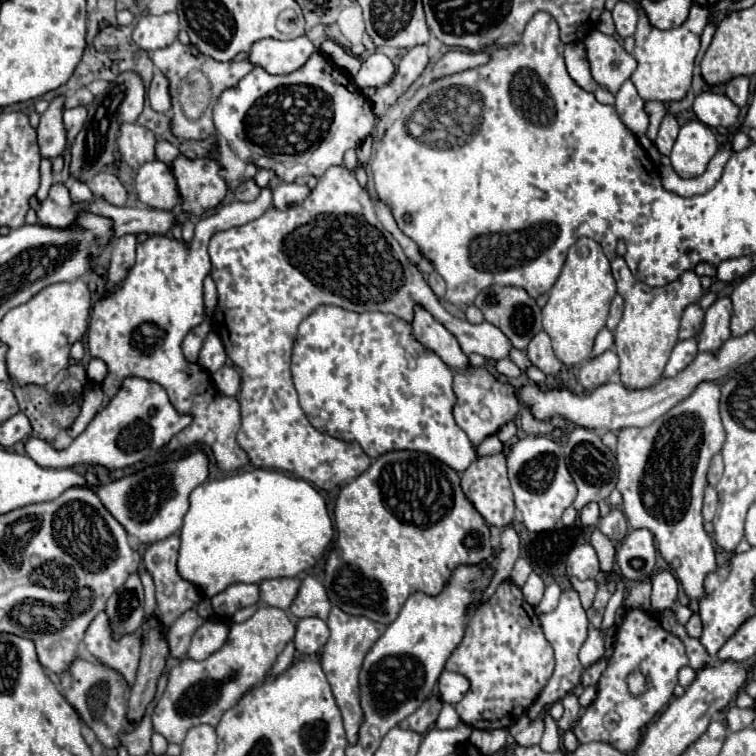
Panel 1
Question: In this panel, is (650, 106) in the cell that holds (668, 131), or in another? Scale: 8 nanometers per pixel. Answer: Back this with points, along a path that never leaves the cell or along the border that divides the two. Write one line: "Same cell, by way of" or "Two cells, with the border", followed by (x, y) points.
Two cells, with the border (653, 141), (656, 139), (656, 136), (658, 135), (658, 130), (661, 121), (665, 118), (665, 115), (668, 112)

